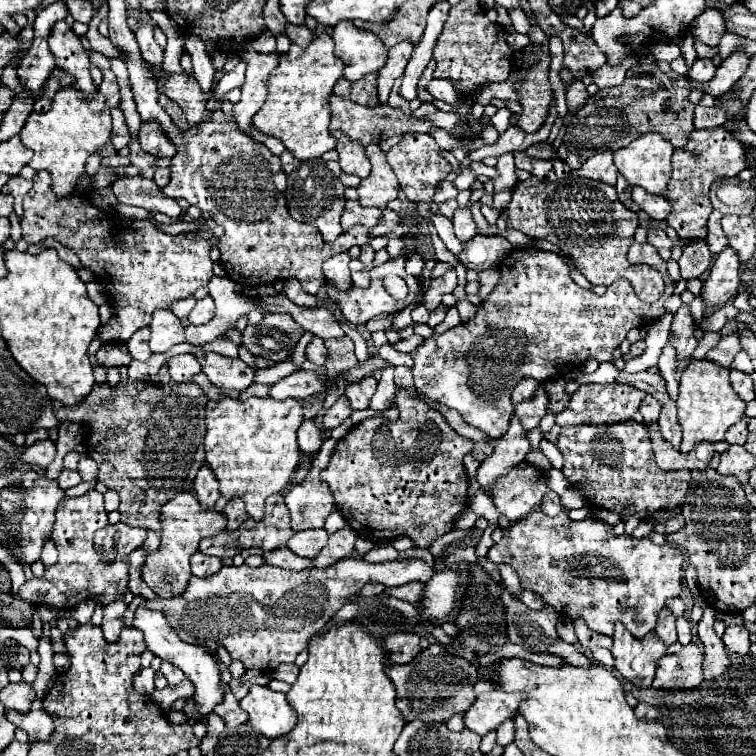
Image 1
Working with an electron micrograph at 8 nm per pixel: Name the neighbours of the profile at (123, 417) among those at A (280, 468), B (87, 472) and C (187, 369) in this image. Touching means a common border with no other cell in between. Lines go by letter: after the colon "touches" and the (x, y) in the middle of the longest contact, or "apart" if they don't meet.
A: touches (204, 434)
B: touches (96, 464)
C: touches (180, 382)

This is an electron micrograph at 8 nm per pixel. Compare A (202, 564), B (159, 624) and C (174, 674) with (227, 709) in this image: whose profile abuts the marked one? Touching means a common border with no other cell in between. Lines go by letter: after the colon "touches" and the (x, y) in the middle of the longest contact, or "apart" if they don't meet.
A: apart
B: touches (223, 696)
C: apart

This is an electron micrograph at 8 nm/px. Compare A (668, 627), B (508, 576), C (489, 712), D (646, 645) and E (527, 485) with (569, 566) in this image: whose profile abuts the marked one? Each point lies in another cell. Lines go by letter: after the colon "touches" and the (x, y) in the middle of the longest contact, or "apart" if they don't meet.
A: touches (656, 617)
B: touches (514, 570)
C: apart
D: touches (629, 631)
E: touches (526, 515)

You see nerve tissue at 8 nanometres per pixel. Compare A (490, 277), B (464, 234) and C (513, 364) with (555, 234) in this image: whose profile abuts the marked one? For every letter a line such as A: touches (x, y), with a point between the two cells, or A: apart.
A: apart
B: apart
C: touches (619, 278)

